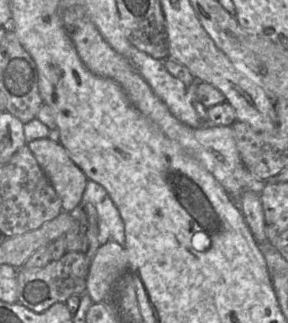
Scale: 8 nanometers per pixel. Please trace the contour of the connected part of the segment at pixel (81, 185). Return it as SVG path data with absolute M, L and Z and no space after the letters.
M48 137L28 142L27 146L59 196L62 210L71 212L78 207L81 204L88 178L71 160L66 149L60 144L60 142L54 142Z

